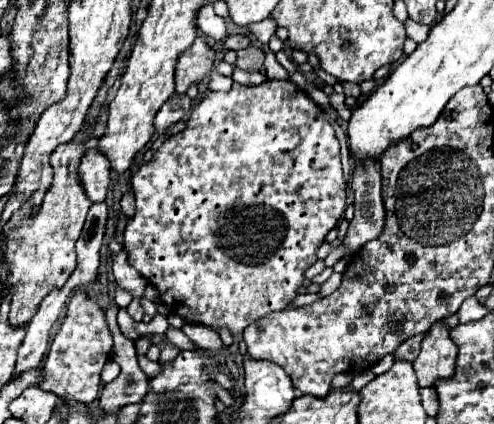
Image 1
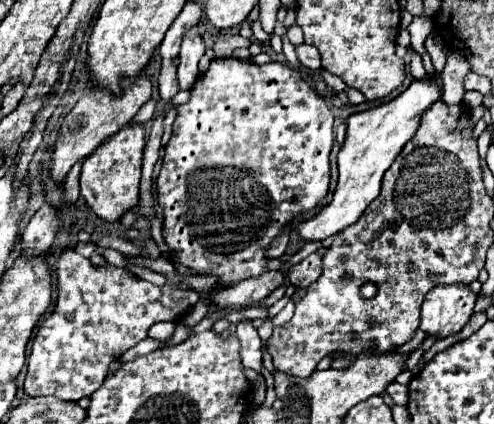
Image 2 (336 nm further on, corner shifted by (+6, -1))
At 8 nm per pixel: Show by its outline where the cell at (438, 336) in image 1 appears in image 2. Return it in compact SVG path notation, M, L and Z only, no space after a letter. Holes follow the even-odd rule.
M436 285L422 303L420 329L434 337L450 337L458 333L472 317L476 293L468 285Z

